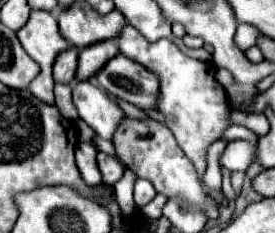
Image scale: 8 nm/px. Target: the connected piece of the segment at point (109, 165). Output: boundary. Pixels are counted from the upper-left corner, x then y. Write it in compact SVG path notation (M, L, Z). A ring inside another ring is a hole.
M98 153L98 167L100 167L102 175L104 175L106 185L114 185L122 177L122 173L126 169L116 157L112 157L108 153Z

